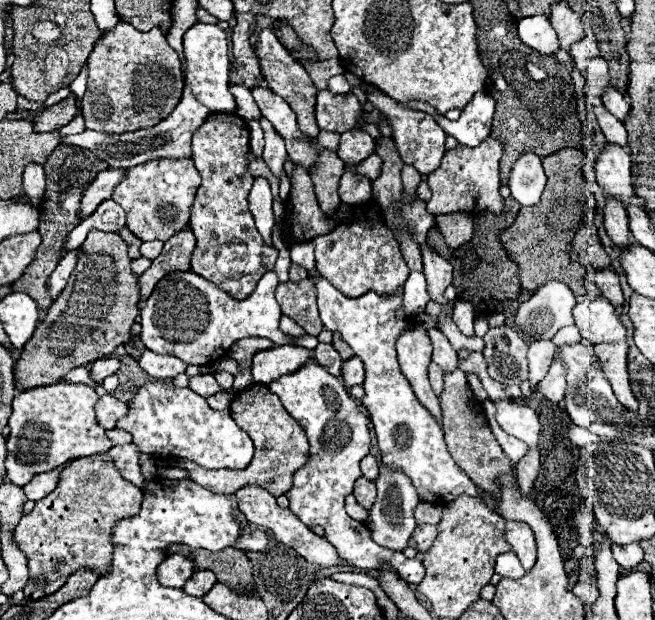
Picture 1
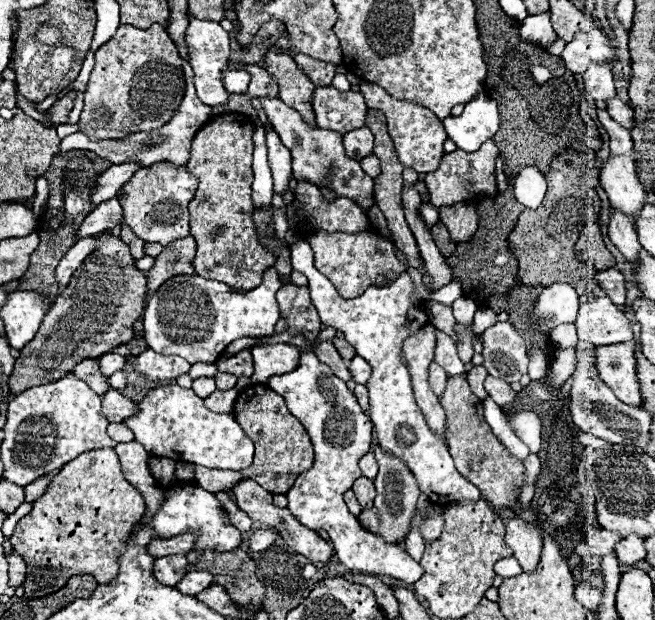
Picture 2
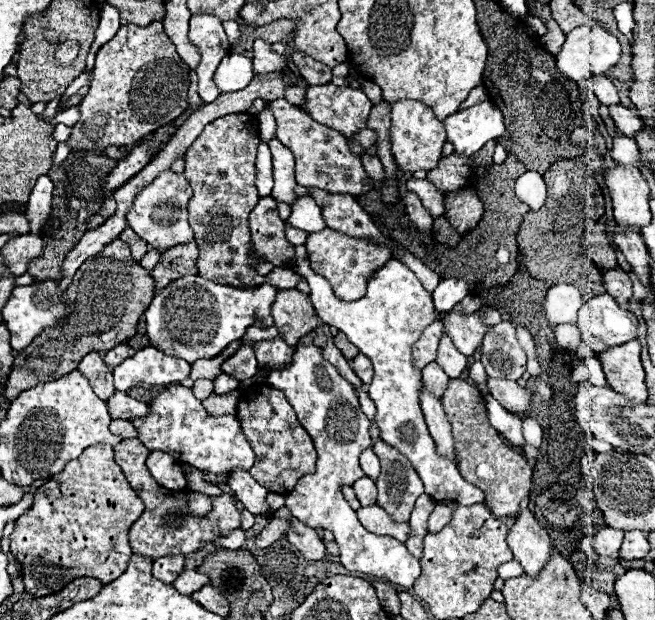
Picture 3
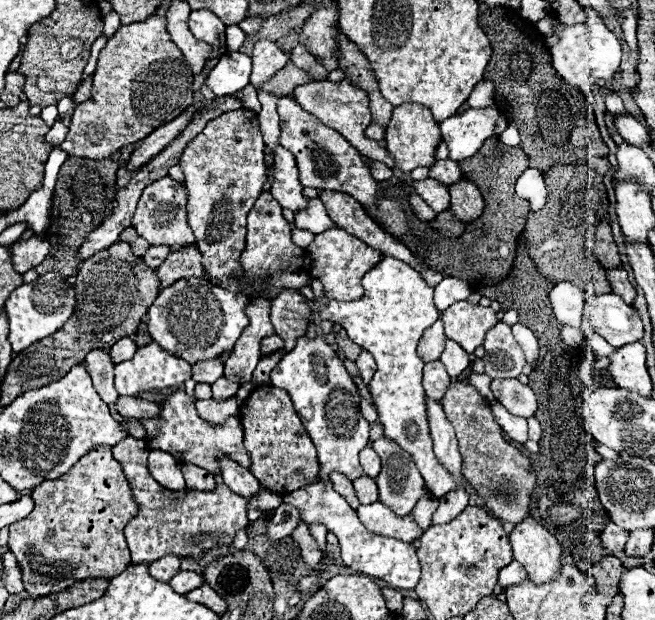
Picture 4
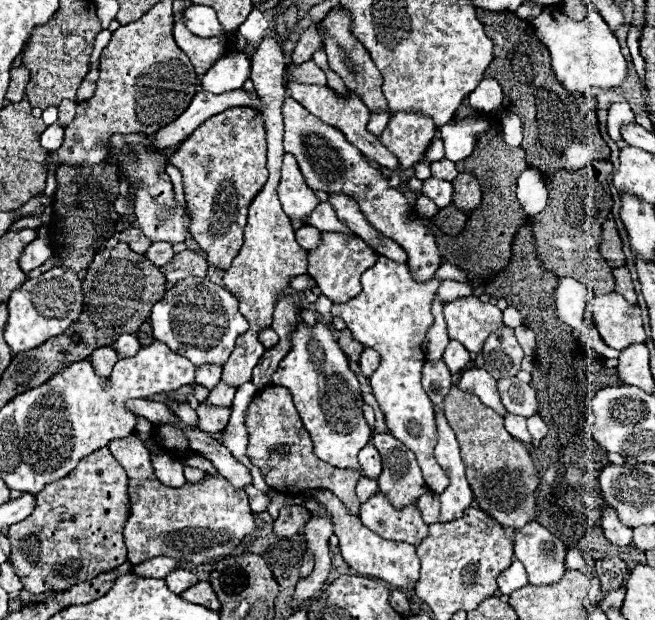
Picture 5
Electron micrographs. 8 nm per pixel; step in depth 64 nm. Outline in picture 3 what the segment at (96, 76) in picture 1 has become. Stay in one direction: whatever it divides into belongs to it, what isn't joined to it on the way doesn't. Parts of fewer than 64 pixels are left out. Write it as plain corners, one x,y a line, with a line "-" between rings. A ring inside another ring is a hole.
152,22
148,26
120,26
116,36
96,54
96,64
90,76
90,92
80,102
80,120
72,126
68,146
74,152
104,152
108,146
136,144
146,134
152,134
160,126
176,120
188,108
188,76
190,68
182,64
182,58
166,36
162,22

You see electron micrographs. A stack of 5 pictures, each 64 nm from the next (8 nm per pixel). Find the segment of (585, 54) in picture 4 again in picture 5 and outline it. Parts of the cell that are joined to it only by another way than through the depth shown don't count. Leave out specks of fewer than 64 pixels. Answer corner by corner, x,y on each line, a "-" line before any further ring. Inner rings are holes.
556,4
544,6
538,16
530,18
538,40
550,50
552,70
556,80
568,92
582,92
588,96
598,96
592,92
608,92
622,86
628,72
628,62
620,52
618,38
610,32
602,16
590,8
584,20
570,20

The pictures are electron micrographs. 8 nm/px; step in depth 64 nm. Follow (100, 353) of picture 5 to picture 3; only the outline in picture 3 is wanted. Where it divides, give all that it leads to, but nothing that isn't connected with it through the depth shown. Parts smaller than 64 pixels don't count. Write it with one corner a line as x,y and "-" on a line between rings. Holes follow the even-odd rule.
90,352
82,358
82,362
78,364
78,370
90,380
92,390
104,400
108,402
108,398
116,392
114,382
112,382
112,372
108,370
104,356
100,352

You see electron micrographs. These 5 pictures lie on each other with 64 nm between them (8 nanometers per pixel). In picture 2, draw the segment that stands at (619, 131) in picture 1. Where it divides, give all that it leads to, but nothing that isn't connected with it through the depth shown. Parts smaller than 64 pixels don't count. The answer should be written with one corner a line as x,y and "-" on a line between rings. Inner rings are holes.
598,110
598,118
600,118
600,124
606,128
608,136
610,136
610,154
612,156
632,156
634,158
634,142
630,138
630,132
622,126
618,126
606,112

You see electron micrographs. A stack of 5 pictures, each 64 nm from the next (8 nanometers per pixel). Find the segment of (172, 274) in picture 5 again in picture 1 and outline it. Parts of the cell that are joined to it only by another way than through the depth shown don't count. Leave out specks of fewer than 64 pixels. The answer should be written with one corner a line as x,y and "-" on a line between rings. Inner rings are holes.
190,226
186,230
174,234
170,240
164,242
162,254
152,260
152,266
140,276
140,286
142,286
142,300
146,300
154,286
170,272
184,272
190,270
190,256
196,248
194,234
190,232

